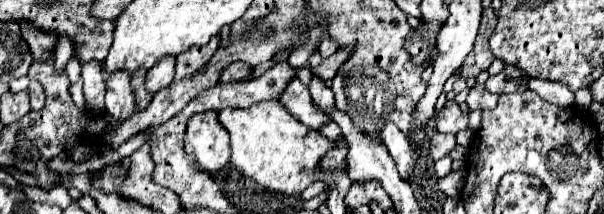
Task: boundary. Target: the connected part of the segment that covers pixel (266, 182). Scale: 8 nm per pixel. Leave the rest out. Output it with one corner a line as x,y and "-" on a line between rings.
277,100
259,102
249,108
225,108
219,112
219,122
231,136
231,164
257,184
275,192
301,194
311,182
335,182
345,172
345,168
339,172
319,168
321,158
337,148
337,144
329,142
323,134
305,128
305,124
293,118

